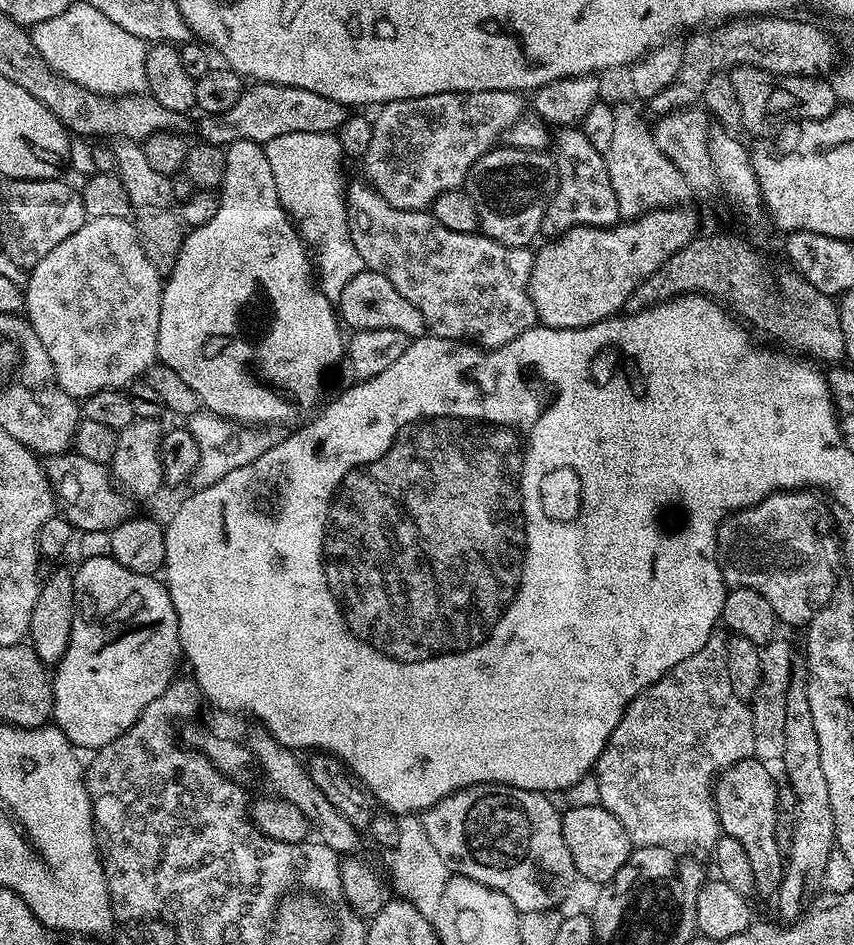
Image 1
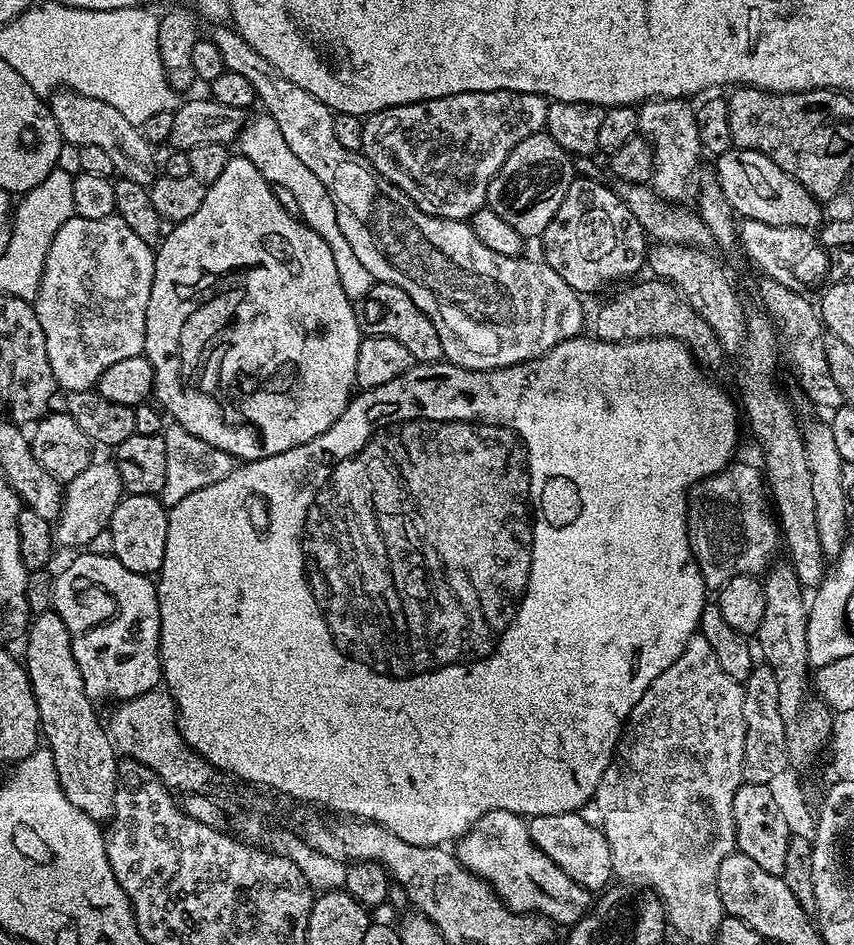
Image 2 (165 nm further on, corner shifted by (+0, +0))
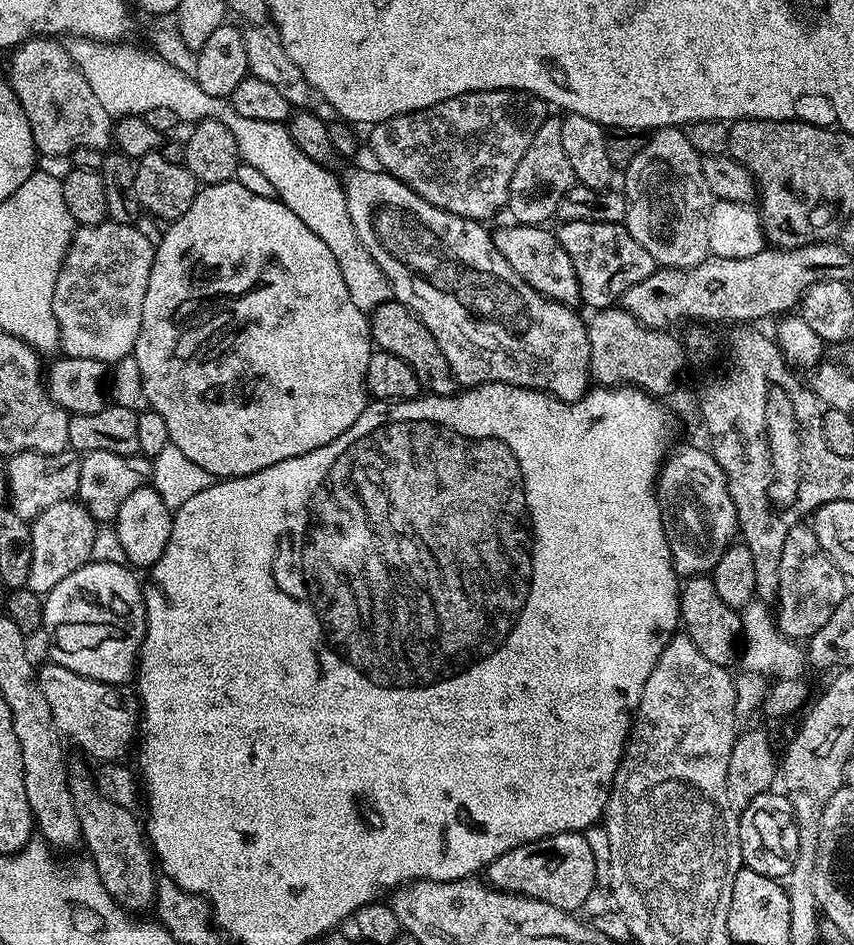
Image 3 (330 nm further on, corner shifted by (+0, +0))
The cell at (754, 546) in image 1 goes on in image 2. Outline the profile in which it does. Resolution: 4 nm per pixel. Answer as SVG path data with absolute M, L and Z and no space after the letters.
M733 462L721 472L714 472L691 489L688 498L688 541L692 557L698 562L704 579L704 587L718 590L735 576L759 577L773 567L776 551L782 548L782 531L777 517L764 509L766 484L761 473L752 464Z

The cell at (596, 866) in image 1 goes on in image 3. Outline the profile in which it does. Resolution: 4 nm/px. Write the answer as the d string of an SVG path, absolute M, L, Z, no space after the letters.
M563 832L534 842L526 842L517 848L506 850L486 869L487 883L502 892L519 892L521 896L538 898L558 906L563 912L575 913L592 896L598 873L593 851L583 834Z

